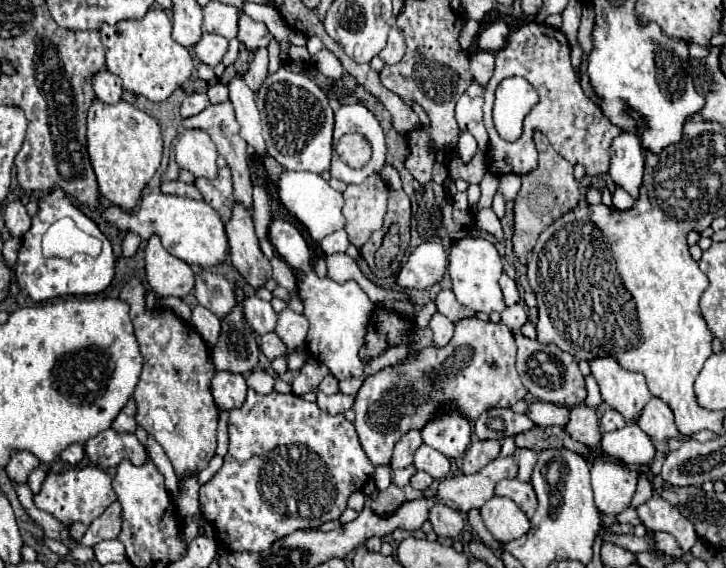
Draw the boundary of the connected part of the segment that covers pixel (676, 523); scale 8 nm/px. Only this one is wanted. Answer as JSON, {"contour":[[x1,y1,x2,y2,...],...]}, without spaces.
{"contour":[[656,490,648,502,636,508,636,512,648,532,664,530,672,534,686,552,690,552,698,540,694,524,688,518,684,518,678,508,668,504]]}

